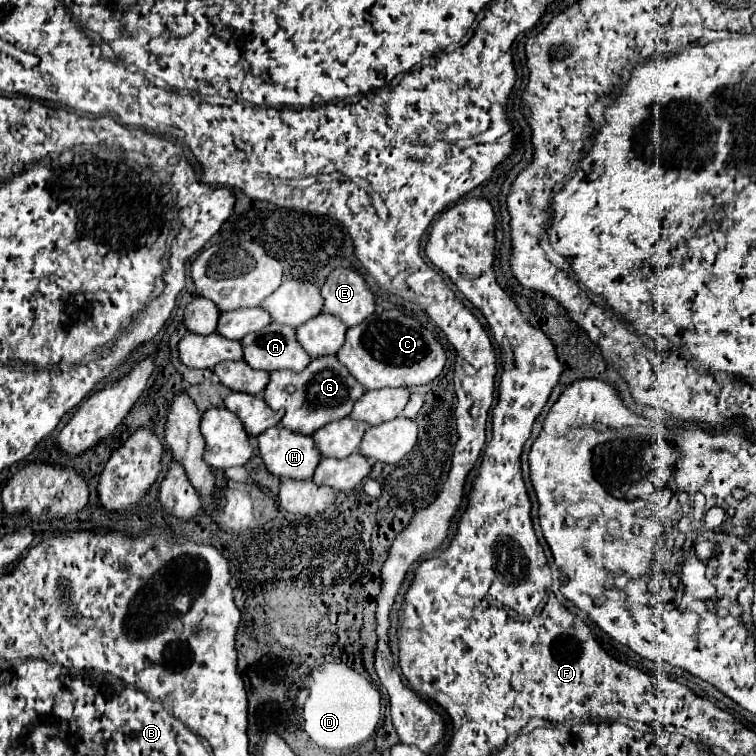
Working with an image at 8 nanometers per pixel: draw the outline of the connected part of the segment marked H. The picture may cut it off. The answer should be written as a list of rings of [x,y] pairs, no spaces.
[[[282,425],[258,435],[258,455],[268,473],[280,479],[310,479],[320,461],[312,437],[288,433]]]

